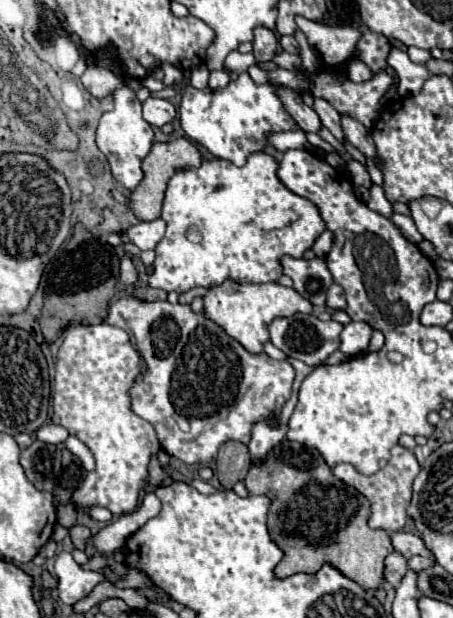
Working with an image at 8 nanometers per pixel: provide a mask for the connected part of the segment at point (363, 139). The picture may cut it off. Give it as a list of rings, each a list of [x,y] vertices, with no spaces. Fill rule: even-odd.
[[[347,114],[341,116],[341,126],[343,126],[345,138],[347,138],[355,148],[359,148],[365,156],[373,158],[373,160],[377,162],[377,166],[381,168],[381,162],[377,160],[377,154],[375,154],[375,144],[373,144],[371,132],[369,132],[365,126],[361,126],[361,122],[357,122],[355,118],[351,118],[351,116],[347,116]]]

